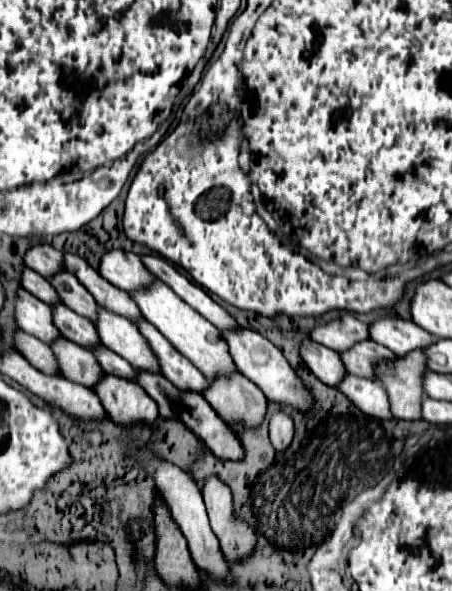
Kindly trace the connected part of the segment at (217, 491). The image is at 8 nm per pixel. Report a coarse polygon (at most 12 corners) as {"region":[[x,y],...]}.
{"region":[[217,477],[203,483],[211,529],[225,557],[247,559],[255,529],[231,513],[231,491]]}

